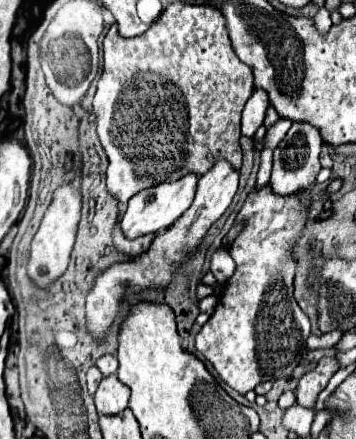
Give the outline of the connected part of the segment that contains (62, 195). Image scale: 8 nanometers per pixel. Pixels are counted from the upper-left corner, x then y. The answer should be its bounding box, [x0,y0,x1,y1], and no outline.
[28,182,82,288]

